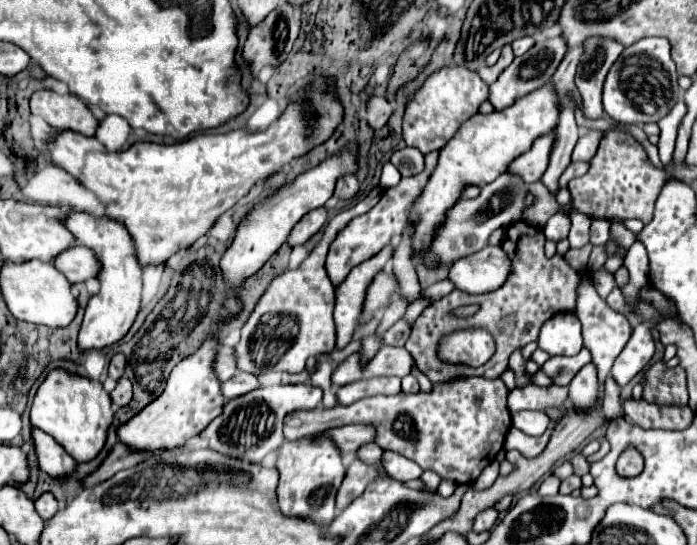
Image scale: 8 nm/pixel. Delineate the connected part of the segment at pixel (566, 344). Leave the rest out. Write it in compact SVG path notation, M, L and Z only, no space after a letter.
M562 313L542 325L538 347L548 355L572 357L582 349L582 325L578 317Z

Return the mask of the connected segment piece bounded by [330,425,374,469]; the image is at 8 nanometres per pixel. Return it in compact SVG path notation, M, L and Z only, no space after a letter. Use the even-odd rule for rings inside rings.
M346 425L346 427L334 427L330 429L330 437L334 439L336 447L340 449L343 461L347 469L355 459L358 447L366 443L374 443L374 427L370 425Z

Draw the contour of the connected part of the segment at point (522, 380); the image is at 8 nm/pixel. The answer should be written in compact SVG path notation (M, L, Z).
M517 349L509 357L508 367L515 373L517 388L522 388L530 383L526 377L526 367L524 359L522 357L521 349Z

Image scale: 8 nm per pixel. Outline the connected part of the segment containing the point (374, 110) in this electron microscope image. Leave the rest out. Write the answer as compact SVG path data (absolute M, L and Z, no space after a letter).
M372 97L372 99L368 101L368 123L370 123L370 127L382 129L382 127L388 123L392 111L394 111L394 109L388 105L386 99L382 99L382 97Z

